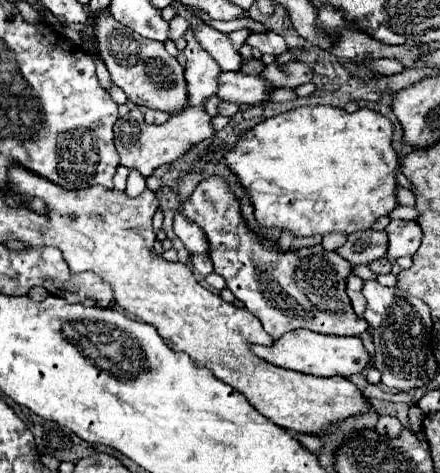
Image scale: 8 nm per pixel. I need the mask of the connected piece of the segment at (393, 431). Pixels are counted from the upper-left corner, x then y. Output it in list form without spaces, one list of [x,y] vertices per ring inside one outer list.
[[[380,416],[376,428],[378,428],[380,434],[386,434],[386,436],[398,436],[402,424],[400,424],[400,420],[394,418],[394,416]]]

